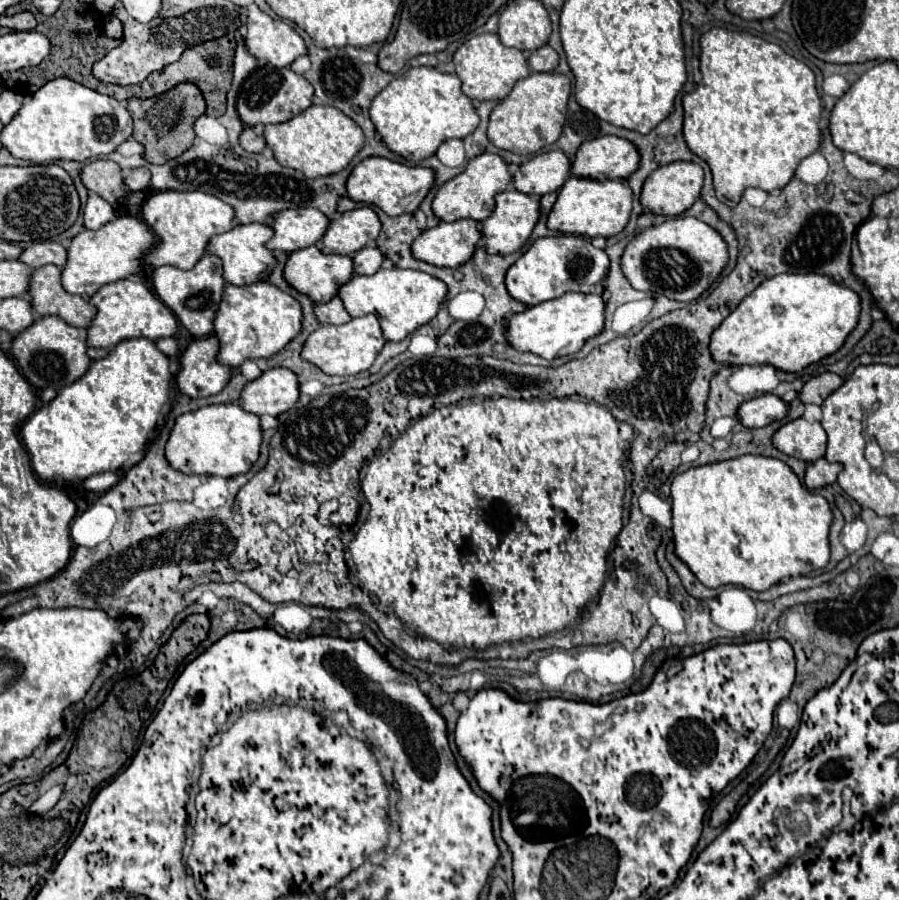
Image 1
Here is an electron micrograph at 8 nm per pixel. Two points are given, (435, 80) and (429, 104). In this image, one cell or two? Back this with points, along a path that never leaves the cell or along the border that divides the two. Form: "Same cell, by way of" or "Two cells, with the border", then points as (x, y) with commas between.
Same cell, by way of (430, 94)

